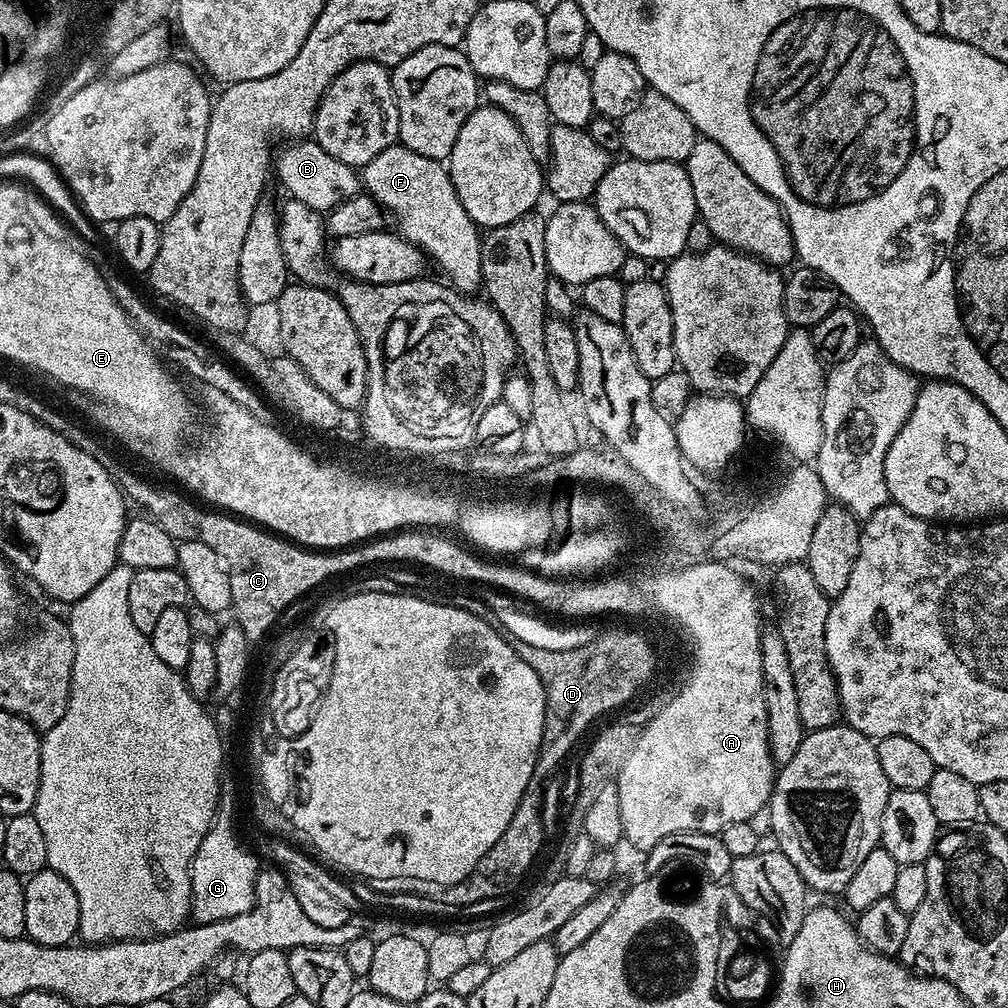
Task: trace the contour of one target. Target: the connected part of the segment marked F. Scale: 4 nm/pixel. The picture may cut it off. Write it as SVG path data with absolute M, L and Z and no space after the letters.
M397 142L364 165L362 184L367 195L396 215L399 235L421 248L431 263L440 264L451 287L461 294L475 293L475 288L481 287L482 232L458 202L454 182L441 161L422 158L422 154L414 154Z

